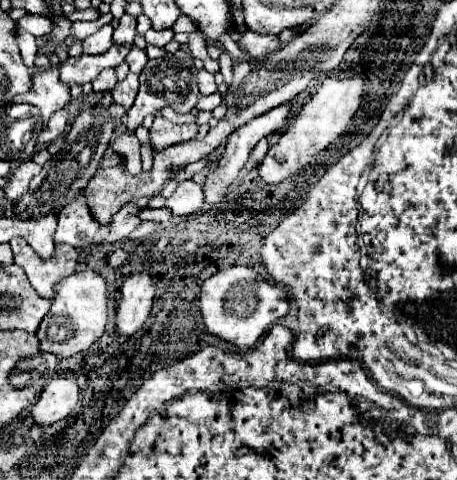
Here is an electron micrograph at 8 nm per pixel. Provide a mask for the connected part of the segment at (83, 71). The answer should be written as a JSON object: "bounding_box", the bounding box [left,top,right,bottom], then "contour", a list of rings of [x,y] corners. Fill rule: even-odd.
{"bounding_box":[60,45,132,83],"contour":[[[112,45],[106,53],[100,55],[80,55],[80,57],[68,57],[64,63],[60,63],[60,77],[64,83],[88,83],[92,81],[102,69],[120,65],[124,57],[128,55],[132,47],[128,45]]]}

